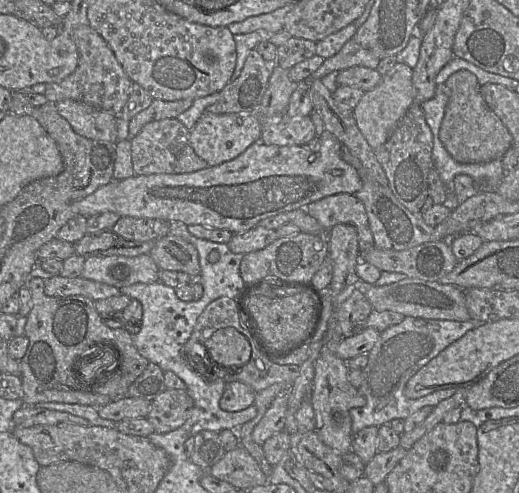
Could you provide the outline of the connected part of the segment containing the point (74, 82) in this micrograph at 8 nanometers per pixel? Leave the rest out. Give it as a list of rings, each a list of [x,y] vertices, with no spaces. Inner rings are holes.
[[[88,24],[75,28],[72,39],[79,53],[77,68],[61,82],[46,83],[45,97],[53,103],[67,99],[80,101],[91,107],[111,112],[118,117],[122,114],[122,109],[129,98],[133,82],[107,42]]]

